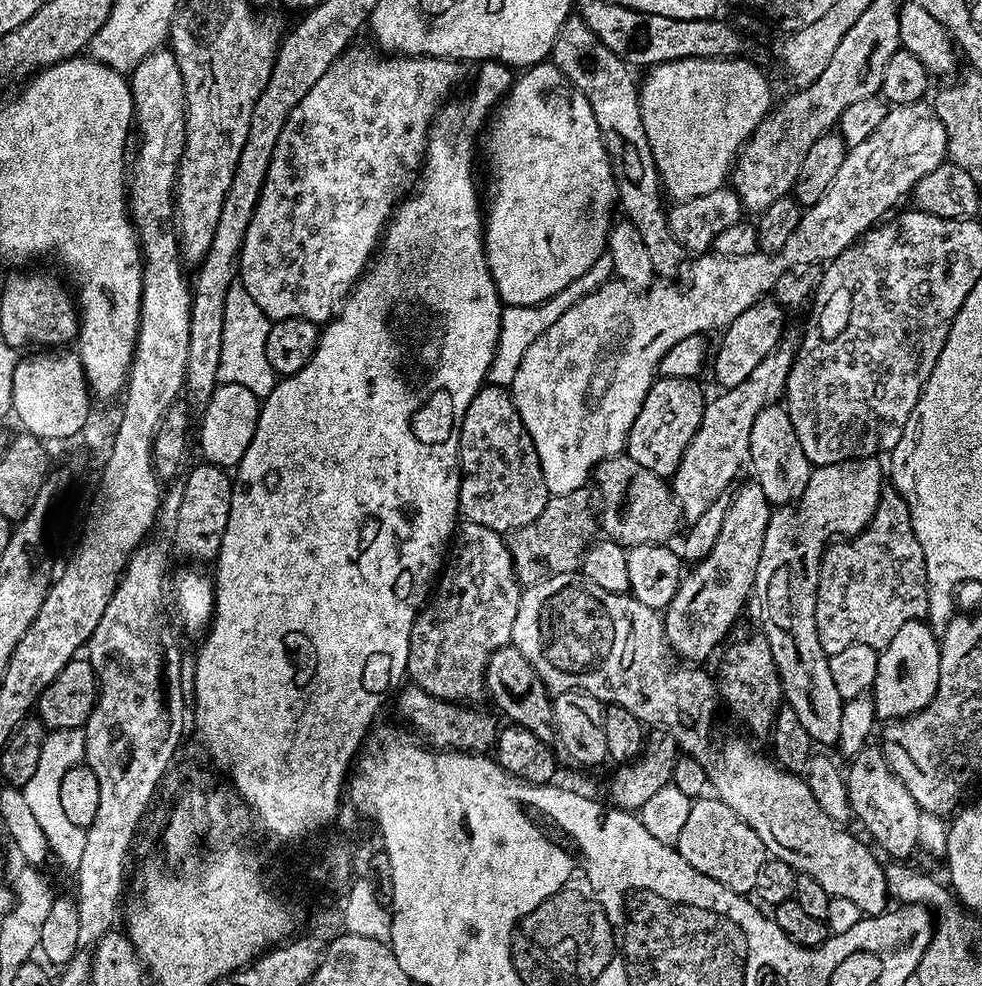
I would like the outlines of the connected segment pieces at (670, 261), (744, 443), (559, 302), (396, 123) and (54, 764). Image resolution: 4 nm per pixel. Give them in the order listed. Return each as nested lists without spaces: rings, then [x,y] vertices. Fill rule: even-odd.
[[[576,14],[569,15],[568,20],[562,22],[558,36],[554,38],[550,63],[558,70],[562,70],[564,77],[583,94],[586,102],[590,102],[590,110],[594,110],[594,122],[598,124],[600,140],[604,143],[604,149],[612,167],[612,176],[616,180],[619,211],[624,211],[621,213],[631,222],[634,230],[642,234],[642,242],[650,254],[650,266],[653,273],[660,278],[676,278],[680,271],[681,275],[689,263],[690,253],[680,245],[678,238],[674,238],[668,225],[666,204],[660,201],[660,196],[662,197],[660,173],[656,171],[652,147],[646,138],[646,130],[642,126],[638,80],[632,77],[633,69],[625,64],[622,58],[618,58],[618,54],[614,54],[610,46],[603,44],[598,34],[594,34],[590,26],[586,26],[586,22]]]
[[[785,331],[775,350],[766,358],[762,358],[762,362],[758,362],[758,366],[754,366],[754,370],[750,370],[750,378],[746,378],[737,388],[723,389],[719,393],[721,396],[716,396],[713,400],[711,397],[705,403],[702,422],[698,426],[698,430],[694,434],[690,446],[686,446],[686,450],[682,454],[682,462],[678,466],[678,470],[670,477],[670,487],[675,495],[676,504],[680,508],[681,517],[685,521],[691,522],[702,518],[702,514],[706,514],[707,508],[721,494],[729,491],[728,486],[731,484],[732,479],[739,474],[740,467],[743,464],[745,467],[746,461],[749,459],[750,430],[754,430],[754,418],[762,409],[768,407],[769,404],[777,403],[785,395],[787,379],[790,377],[792,364],[796,360],[800,339],[801,333],[799,331]]]
[[[598,262],[586,274],[582,274],[570,286],[566,286],[558,294],[554,294],[548,300],[543,300],[540,304],[531,304],[521,308],[505,307],[500,313],[500,333],[496,342],[496,353],[494,354],[488,374],[487,383],[493,388],[508,388],[514,382],[514,374],[518,374],[518,366],[526,354],[526,350],[538,339],[558,318],[566,311],[571,304],[587,296],[589,292],[605,283],[603,263]]]
[[[349,47],[347,52],[343,52],[330,66],[330,70],[326,70],[326,74],[322,74],[322,78],[314,82],[306,98],[302,98],[302,102],[298,102],[298,106],[290,110],[290,118],[286,118],[286,126],[282,126],[282,134],[278,134],[278,142],[274,146],[274,154],[266,170],[266,182],[260,191],[254,218],[250,218],[250,226],[246,230],[244,244],[240,248],[238,280],[272,322],[298,318],[310,320],[317,326],[323,326],[335,317],[344,297],[351,292],[352,285],[364,275],[369,267],[380,243],[381,235],[388,221],[392,219],[392,213],[396,211],[396,205],[415,185],[422,167],[424,149],[428,146],[430,125],[435,121],[436,114],[445,101],[453,95],[451,94],[452,87],[460,80],[461,65],[455,60],[437,56],[381,54],[376,50],[371,52],[368,48],[356,47]]]
[[[57,728],[45,735],[38,767],[30,781],[22,786],[27,805],[31,809],[40,827],[46,834],[51,855],[66,868],[74,872],[82,862],[83,849],[86,846],[86,830],[75,825],[66,815],[62,805],[61,782],[66,772],[74,765],[83,763],[85,754],[85,732],[83,728]]]

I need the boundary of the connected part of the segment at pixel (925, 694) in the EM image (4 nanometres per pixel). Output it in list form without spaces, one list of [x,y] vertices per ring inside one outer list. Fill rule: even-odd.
[[[911,620],[890,638],[887,648],[876,657],[874,699],[881,721],[891,722],[920,712],[934,698],[940,685],[942,644],[924,620]]]

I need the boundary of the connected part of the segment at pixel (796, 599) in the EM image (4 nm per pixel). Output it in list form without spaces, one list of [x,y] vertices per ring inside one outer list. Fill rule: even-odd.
[[[872,456],[813,467],[810,482],[795,505],[777,507],[769,515],[766,538],[762,542],[762,558],[758,558],[755,591],[764,592],[764,601],[760,604],[760,624],[764,627],[762,635],[772,651],[787,707],[798,714],[806,734],[810,734],[817,745],[835,745],[839,741],[845,702],[838,694],[838,686],[834,686],[828,665],[829,657],[822,650],[822,642],[818,642],[816,591],[820,581],[820,561],[824,559],[825,551],[834,538],[854,537],[871,523],[878,510],[880,493],[886,488],[886,468],[880,462]]]

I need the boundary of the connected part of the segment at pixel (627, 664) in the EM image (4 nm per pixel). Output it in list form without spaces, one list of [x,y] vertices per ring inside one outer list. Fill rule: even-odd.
[[[579,571],[558,574],[549,580],[527,585],[521,591],[520,601],[518,602],[518,618],[514,618],[514,630],[512,631],[510,644],[511,647],[516,648],[524,655],[526,662],[530,662],[530,666],[534,666],[537,676],[548,687],[549,693],[585,692],[588,696],[593,696],[595,700],[599,700],[605,705],[615,706],[622,710],[630,710],[630,714],[634,714],[634,718],[640,721],[641,724],[645,726],[656,724],[652,726],[659,726],[667,735],[676,739],[676,747],[683,755],[693,756],[698,762],[702,762],[702,770],[706,770],[711,791],[715,793],[722,803],[730,806],[730,810],[734,810],[734,814],[738,814],[738,818],[742,818],[742,822],[746,822],[746,826],[750,826],[750,830],[754,830],[754,834],[758,834],[758,838],[762,838],[762,846],[764,847],[765,853],[771,859],[786,862],[797,874],[814,878],[814,882],[822,885],[822,890],[826,890],[828,896],[837,896],[838,898],[846,898],[850,902],[855,902],[858,905],[858,910],[862,910],[865,917],[873,918],[879,916],[881,912],[889,907],[888,900],[890,901],[890,893],[888,883],[886,882],[886,874],[884,873],[885,865],[883,863],[880,864],[879,858],[875,856],[877,853],[871,847],[868,849],[862,841],[855,840],[844,829],[841,821],[830,818],[830,814],[826,814],[826,810],[822,810],[822,806],[818,806],[818,798],[814,798],[807,779],[803,775],[784,771],[783,768],[770,762],[767,755],[764,757],[762,753],[755,752],[740,736],[732,736],[729,740],[712,740],[712,736],[708,731],[711,730],[712,719],[716,716],[716,700],[718,704],[717,681],[713,677],[711,680],[700,669],[703,667],[689,666],[687,663],[678,662],[672,649],[668,647],[668,639],[664,636],[664,621],[661,613],[657,609],[651,608],[650,606],[642,606],[642,602],[638,602],[630,594],[602,590],[602,586],[594,586],[594,582],[587,580]]]

